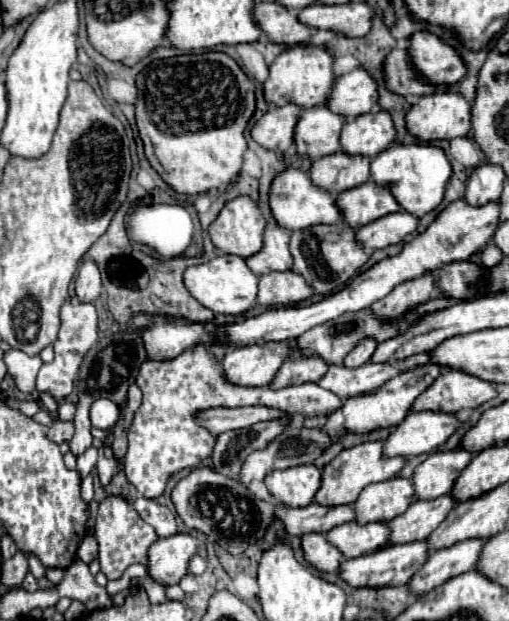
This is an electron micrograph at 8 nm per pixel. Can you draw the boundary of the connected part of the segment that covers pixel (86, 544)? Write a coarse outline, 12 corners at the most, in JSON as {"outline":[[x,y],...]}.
{"outline":[[93,535],[81,541],[77,557],[85,563],[97,557],[97,541]]}

